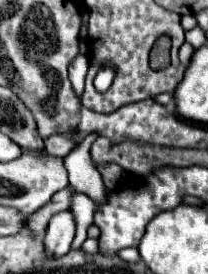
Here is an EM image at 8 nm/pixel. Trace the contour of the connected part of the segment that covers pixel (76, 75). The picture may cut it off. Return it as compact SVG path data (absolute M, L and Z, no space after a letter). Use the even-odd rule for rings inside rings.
M81 51L69 65L69 81L73 85L73 91L77 97L83 95L83 87L85 87L85 75L87 75L87 65L89 65L89 57L85 51Z

